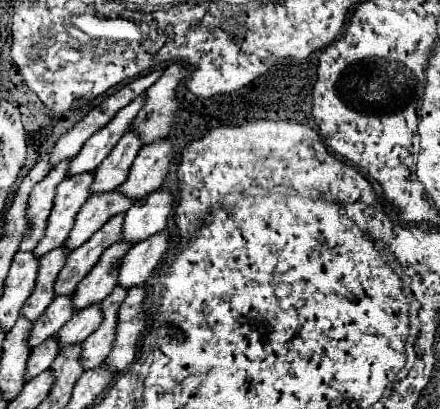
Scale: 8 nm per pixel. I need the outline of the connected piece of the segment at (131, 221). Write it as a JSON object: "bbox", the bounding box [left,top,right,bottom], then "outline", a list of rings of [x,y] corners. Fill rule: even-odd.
{"bbox":[122,190,174,244],"outline":[[[156,190],[144,200],[138,200],[126,214],[122,224],[122,242],[138,244],[166,228],[168,214],[174,208],[170,190]]]}

